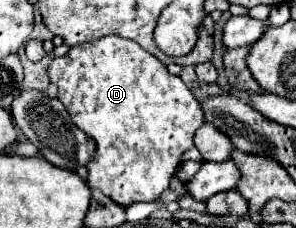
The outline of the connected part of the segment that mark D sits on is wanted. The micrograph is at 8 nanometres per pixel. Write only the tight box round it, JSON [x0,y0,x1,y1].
[47,36,205,208]

